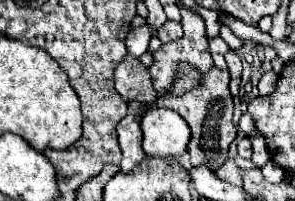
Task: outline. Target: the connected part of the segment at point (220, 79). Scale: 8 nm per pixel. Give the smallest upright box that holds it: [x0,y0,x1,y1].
[156,68,236,170]

